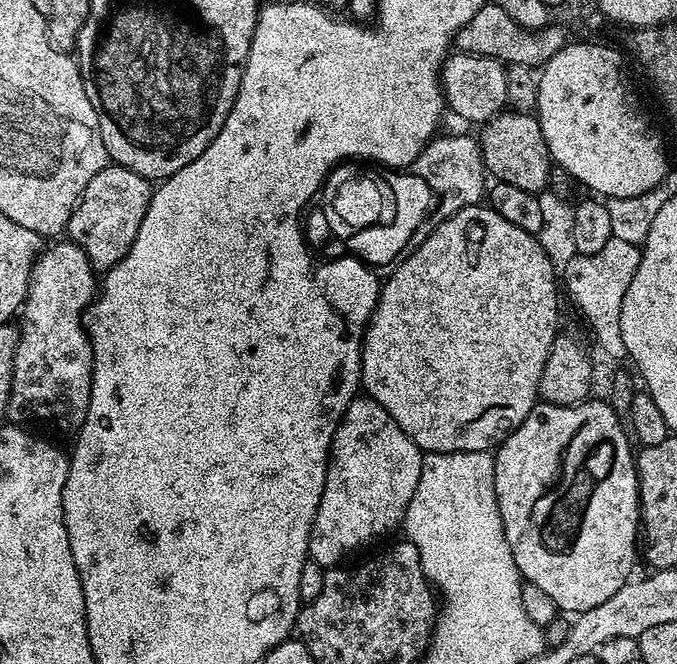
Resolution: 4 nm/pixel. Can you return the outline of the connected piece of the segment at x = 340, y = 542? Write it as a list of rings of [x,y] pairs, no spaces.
[[[367,398],[352,400],[340,423],[336,425],[336,433],[332,439],[326,482],[308,539],[309,557],[317,564],[336,566],[343,561],[340,559],[344,552],[360,548],[395,528],[397,531],[403,525],[410,498],[414,498],[414,490],[418,490],[418,478],[422,474],[424,458],[425,453],[405,434],[402,426],[398,426],[398,422],[394,422],[394,418],[390,418],[390,414],[386,414],[386,410],[378,406],[378,402]]]

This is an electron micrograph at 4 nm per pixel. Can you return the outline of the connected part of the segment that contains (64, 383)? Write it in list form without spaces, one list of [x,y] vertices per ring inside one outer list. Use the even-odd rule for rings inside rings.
[[[60,242],[49,243],[43,249],[33,263],[29,276],[28,296],[22,307],[24,317],[18,323],[20,341],[14,354],[8,420],[24,426],[45,424],[48,428],[65,428],[72,434],[86,422],[90,406],[92,341],[88,339],[86,313],[98,292],[98,272],[92,267],[88,255],[77,244],[56,243]]]

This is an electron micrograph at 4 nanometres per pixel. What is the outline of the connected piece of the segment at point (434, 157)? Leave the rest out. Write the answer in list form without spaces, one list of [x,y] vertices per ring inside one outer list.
[[[437,135],[421,150],[418,158],[410,165],[411,171],[426,182],[436,201],[430,216],[433,221],[448,220],[458,210],[479,204],[486,196],[486,169],[480,141],[473,136]]]

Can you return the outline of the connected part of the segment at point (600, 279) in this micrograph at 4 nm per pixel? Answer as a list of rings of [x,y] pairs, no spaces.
[[[612,237],[601,250],[594,255],[573,255],[566,270],[562,272],[562,282],[569,294],[590,324],[601,350],[614,360],[624,360],[628,351],[621,334],[622,301],[637,273],[641,261],[641,247],[634,243]]]

